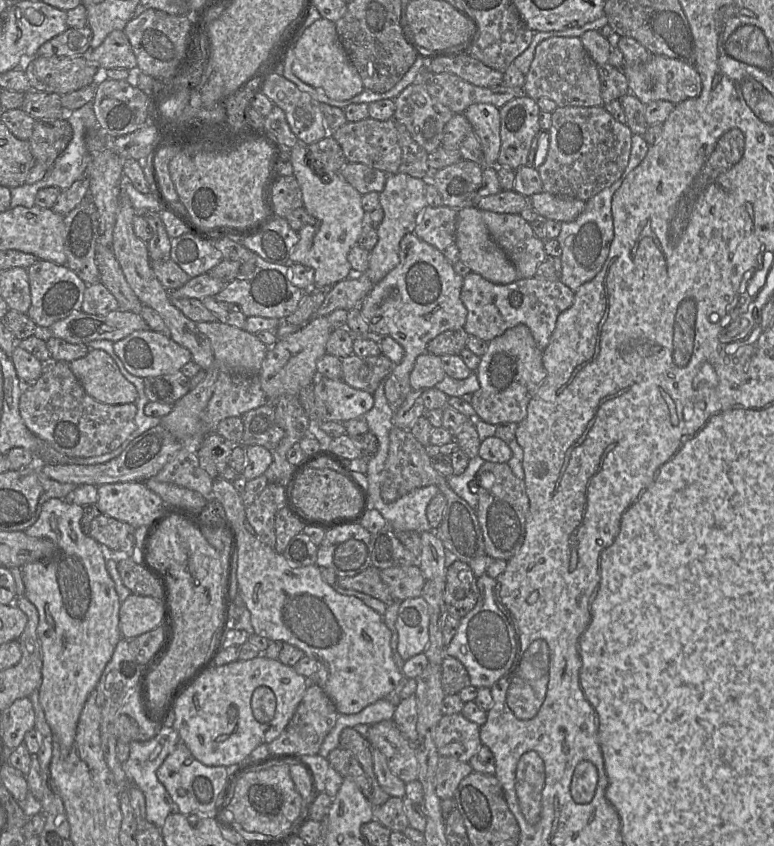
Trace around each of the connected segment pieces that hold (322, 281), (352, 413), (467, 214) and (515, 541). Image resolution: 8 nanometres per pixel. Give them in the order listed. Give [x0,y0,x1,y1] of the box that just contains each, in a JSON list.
[[289,139,368,287],[314,377,374,423],[455,207,518,284],[473,461,529,561]]

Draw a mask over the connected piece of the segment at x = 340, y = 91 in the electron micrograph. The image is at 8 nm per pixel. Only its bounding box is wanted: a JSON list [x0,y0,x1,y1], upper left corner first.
[292,18,364,101]

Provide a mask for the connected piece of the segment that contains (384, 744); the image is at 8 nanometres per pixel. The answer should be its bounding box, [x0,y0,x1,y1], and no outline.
[366,719,419,783]

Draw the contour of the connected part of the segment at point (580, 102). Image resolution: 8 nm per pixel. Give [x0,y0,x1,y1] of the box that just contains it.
[523,37,604,107]

